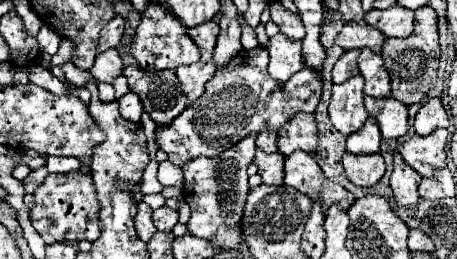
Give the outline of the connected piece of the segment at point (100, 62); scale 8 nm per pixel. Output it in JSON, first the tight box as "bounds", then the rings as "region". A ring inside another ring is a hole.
{"bounds":[91,48,123,82],"region":[[[109,48],[95,56],[95,64],[91,66],[91,76],[97,78],[97,82],[113,82],[115,76],[123,72],[123,62],[115,48]]]}

